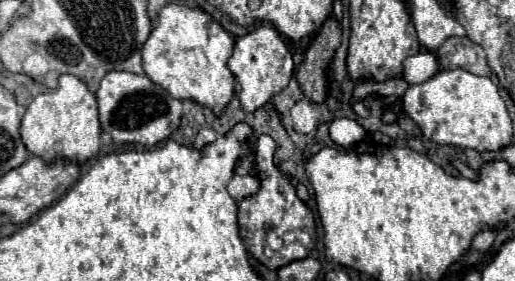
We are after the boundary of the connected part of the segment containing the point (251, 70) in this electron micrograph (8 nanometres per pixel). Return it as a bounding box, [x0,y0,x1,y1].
[227,25,293,111]

